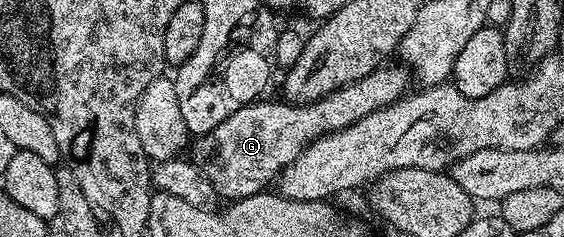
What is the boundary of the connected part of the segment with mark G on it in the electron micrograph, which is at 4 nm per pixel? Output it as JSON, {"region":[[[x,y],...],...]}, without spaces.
{"region":[[[384,64],[369,76],[365,76],[316,102],[296,104],[286,100],[278,100],[279,102],[256,100],[250,102],[245,108],[237,108],[237,112],[233,112],[233,116],[225,116],[225,120],[221,120],[221,124],[217,124],[217,128],[198,135],[194,139],[195,155],[193,155],[193,161],[203,175],[213,183],[220,199],[238,200],[254,194],[262,194],[270,187],[267,186],[270,182],[272,185],[278,179],[283,169],[289,164],[293,164],[293,160],[297,160],[297,156],[301,156],[301,152],[309,143],[316,142],[321,136],[332,134],[341,128],[347,128],[349,124],[353,124],[381,108],[392,106],[394,102],[404,97],[409,90],[407,87],[407,78],[409,82],[408,67],[403,64],[391,65]]]}

